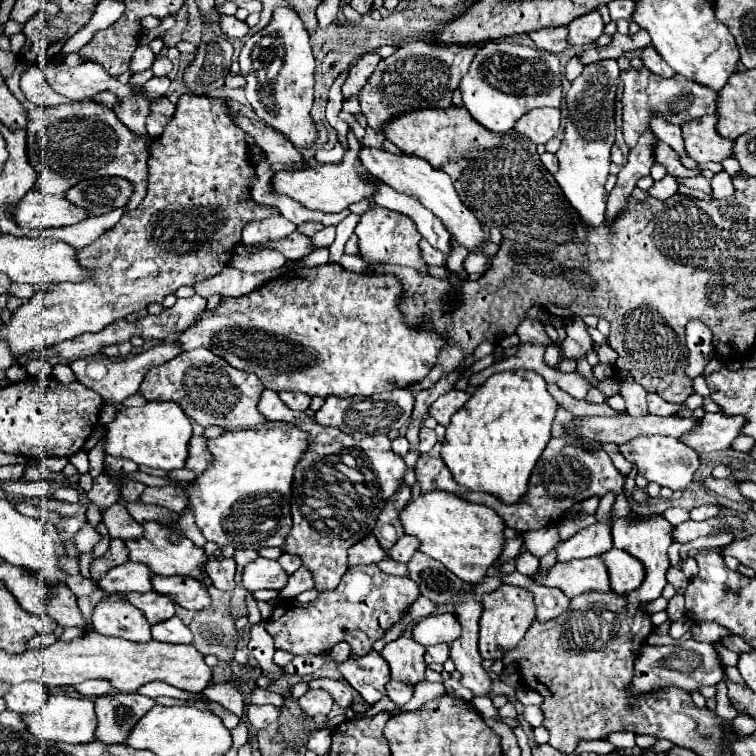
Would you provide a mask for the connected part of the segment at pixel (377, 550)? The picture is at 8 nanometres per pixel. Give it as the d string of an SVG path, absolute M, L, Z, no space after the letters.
M368 535L366 539L358 541L358 545L350 547L348 553L348 565L370 565L370 563L380 563L384 559L384 549L378 545L374 535Z

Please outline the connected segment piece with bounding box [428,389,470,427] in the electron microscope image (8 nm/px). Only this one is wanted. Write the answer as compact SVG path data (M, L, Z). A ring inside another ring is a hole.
M452 389L448 393L444 393L442 397L438 397L432 407L430 407L430 415L440 423L440 425L448 425L450 423L450 417L462 409L462 405L466 405L466 401L470 399L470 393L468 391L458 391L458 389Z

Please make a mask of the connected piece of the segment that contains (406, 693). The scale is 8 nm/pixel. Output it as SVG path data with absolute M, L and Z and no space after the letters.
M390 679L386 683L386 691L388 691L388 697L396 703L396 705L404 705L410 701L410 697L414 695L414 689L410 689L410 685L402 685L402 681L394 681Z

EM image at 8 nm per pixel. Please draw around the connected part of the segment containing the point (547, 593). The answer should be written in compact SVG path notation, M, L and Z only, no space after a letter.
M514 571L512 575L508 575L504 579L508 585L518 585L528 589L534 595L534 605L536 605L536 621L548 621L558 617L558 613L566 611L570 607L570 597L566 597L560 589L554 587L546 587L546 585L538 585L536 581L532 581L532 577L526 577L518 571Z

